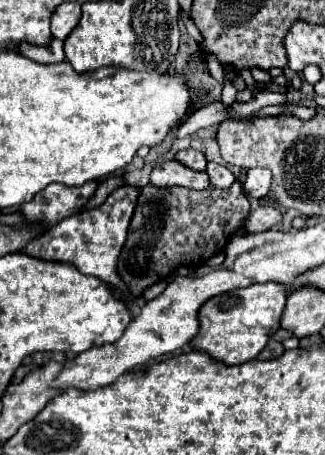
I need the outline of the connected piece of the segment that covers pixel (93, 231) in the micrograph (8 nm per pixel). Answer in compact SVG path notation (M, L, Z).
M122 185L114 189L102 205L90 211L76 213L76 217L66 217L64 221L60 221L60 225L54 225L52 229L48 229L44 237L36 237L36 241L30 241L24 247L24 253L44 259L44 261L66 261L68 265L76 265L76 269L80 269L80 273L84 275L94 275L106 283L116 285L116 289L136 309L142 308L147 301L142 295L134 297L128 293L126 284L118 277L117 269L118 255L120 255L120 249L124 247L128 225L130 225L138 195L140 195L140 187L134 187L134 185Z

